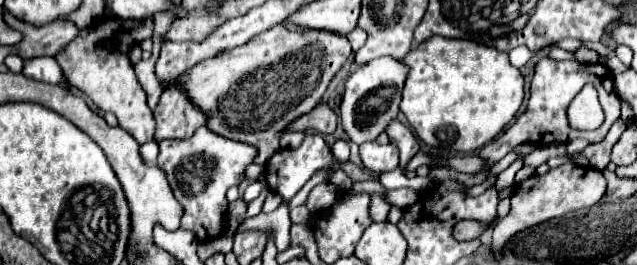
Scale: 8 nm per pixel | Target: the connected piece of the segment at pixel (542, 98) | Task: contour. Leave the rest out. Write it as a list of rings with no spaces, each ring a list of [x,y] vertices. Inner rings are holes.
[[[542,58],[536,64],[534,70],[534,78],[532,78],[532,86],[530,86],[530,100],[526,106],[526,112],[520,114],[516,118],[516,122],[512,124],[512,128],[508,128],[500,138],[494,138],[492,142],[488,142],[482,150],[480,156],[488,158],[488,166],[492,166],[494,162],[498,162],[502,156],[506,156],[516,144],[534,144],[534,146],[550,146],[550,144],[566,144],[572,142],[574,138],[586,138],[590,142],[600,142],[604,138],[604,134],[608,132],[608,128],[620,118],[620,98],[614,92],[614,82],[612,82],[612,72],[596,62],[596,64],[582,64],[578,60],[552,60],[552,58]],[[584,84],[594,84],[594,88],[600,94],[600,104],[604,110],[604,122],[598,130],[576,130],[568,124],[568,104],[570,100],[582,90]]]

